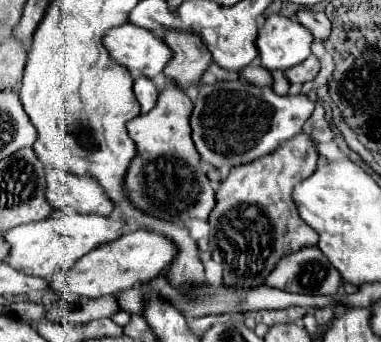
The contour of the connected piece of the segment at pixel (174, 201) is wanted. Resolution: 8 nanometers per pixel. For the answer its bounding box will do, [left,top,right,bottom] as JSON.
[125,80,215,224]

